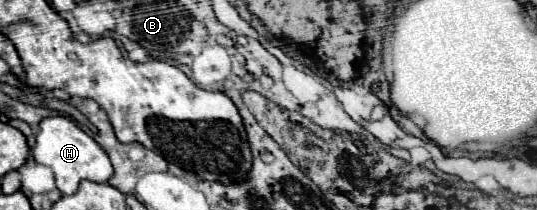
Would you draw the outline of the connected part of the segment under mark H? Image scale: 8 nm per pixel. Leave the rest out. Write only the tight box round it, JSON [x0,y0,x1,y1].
[31,116,113,194]

